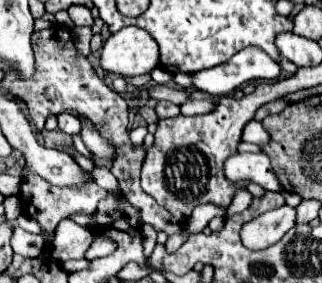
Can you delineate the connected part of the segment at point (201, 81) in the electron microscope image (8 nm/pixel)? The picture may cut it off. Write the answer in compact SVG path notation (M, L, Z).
M245 46L229 62L193 74L193 86L212 96L225 96L251 80L275 80L279 74L277 60L257 46Z

